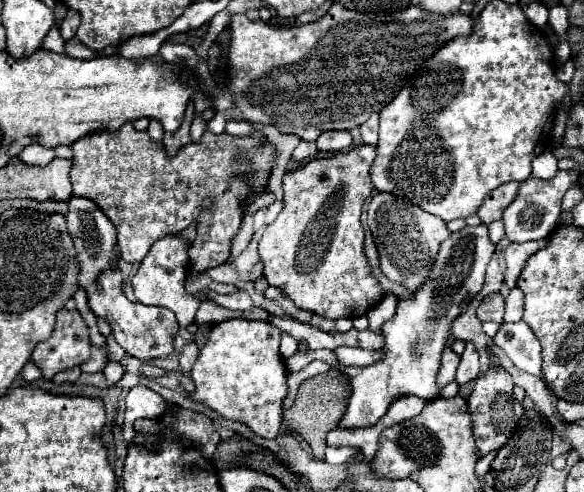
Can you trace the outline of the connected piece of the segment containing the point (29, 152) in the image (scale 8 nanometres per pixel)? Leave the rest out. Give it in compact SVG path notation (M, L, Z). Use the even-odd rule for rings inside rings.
M33 143L33 145L27 145L21 151L21 157L29 165L45 165L45 163L49 163L55 157L55 153L53 153L53 149L43 149L43 145Z

